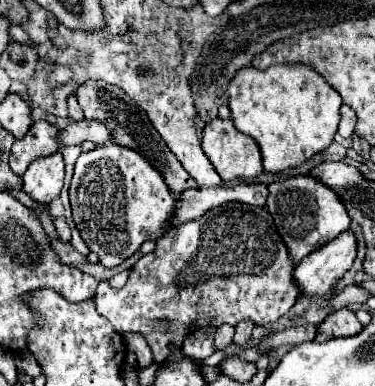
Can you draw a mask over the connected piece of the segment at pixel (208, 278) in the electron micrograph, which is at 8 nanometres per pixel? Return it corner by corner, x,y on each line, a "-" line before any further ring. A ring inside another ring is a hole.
228,202
188,224
180,224
176,232
160,238
156,252
142,256
130,270
124,288
114,290
108,282
100,282
94,300
98,314
108,318
116,332
142,334
154,352
154,360
160,364
170,356
170,348
182,348
184,338
198,328
218,328
222,324
236,326
242,320
252,320
256,326
276,322
298,298
298,290
292,284
292,266
292,258
288,256
268,210
244,202
-
158,322
168,322
170,328
164,328

